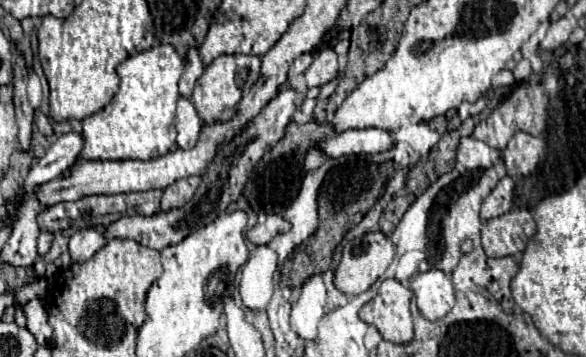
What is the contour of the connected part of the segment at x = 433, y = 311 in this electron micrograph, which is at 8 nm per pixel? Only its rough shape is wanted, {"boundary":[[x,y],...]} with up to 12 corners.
{"boundary":[[444,271],[412,277],[420,313],[430,321],[454,307],[454,285]]}

